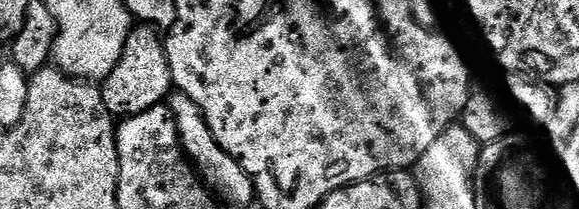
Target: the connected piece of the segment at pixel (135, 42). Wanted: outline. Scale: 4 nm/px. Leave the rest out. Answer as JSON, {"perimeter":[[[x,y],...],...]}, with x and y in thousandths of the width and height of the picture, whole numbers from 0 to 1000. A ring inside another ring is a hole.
{"perimeter":[[[242,115],[225,144],[206,306],[176,392],[174,421],[180,512],[199,569],[238,555],[240,541],[250,541],[261,517],[280,507],[288,483],[285,478],[288,455],[297,445],[301,421],[299,373],[295,368],[294,301],[288,292],[285,254],[283,191],[269,134],[257,115]]]}

